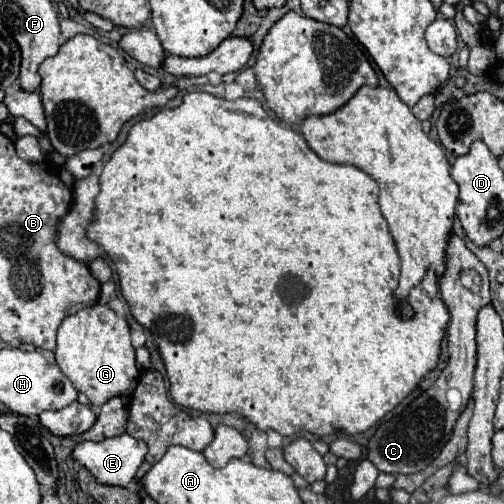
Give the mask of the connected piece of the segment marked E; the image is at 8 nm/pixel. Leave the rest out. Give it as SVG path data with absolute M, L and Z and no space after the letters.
M129 434L107 438L103 442L79 442L73 448L73 458L83 464L97 478L97 482L111 486L127 486L135 478L141 462L145 460L145 454L147 444L143 444L143 440L135 440Z

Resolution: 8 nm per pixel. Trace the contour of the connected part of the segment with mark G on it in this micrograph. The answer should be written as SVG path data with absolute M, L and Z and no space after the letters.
M105 304L83 308L63 320L57 334L55 360L71 384L83 392L93 406L103 406L115 396L129 398L139 382L135 348L131 344L129 324Z

